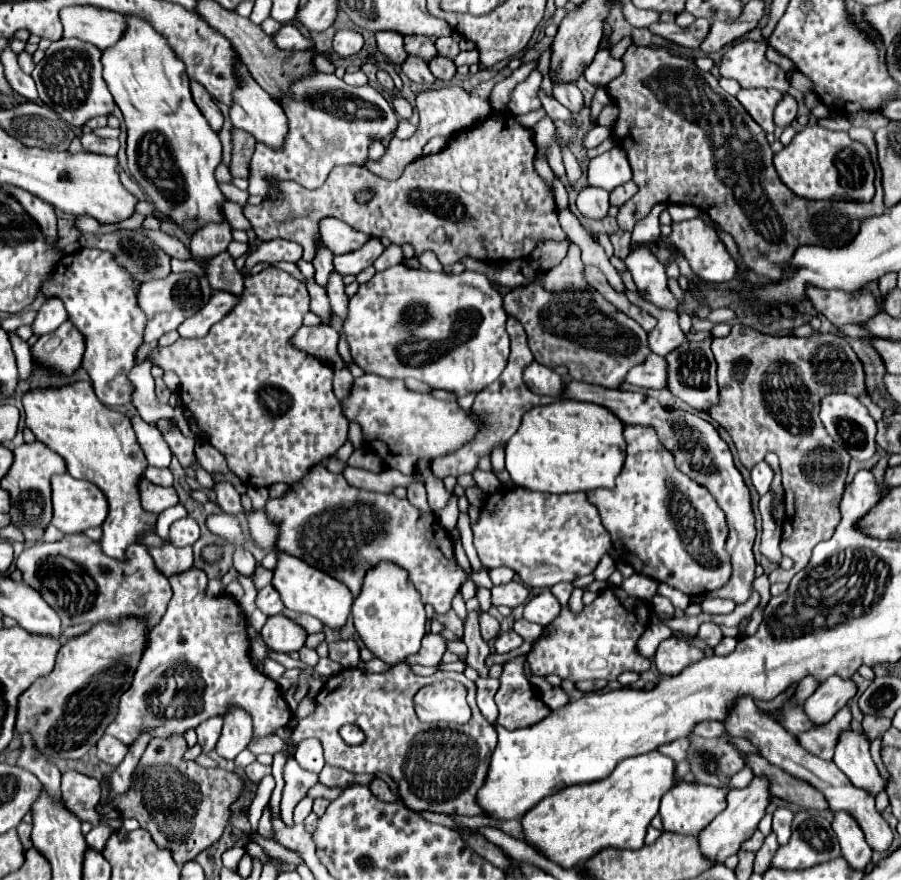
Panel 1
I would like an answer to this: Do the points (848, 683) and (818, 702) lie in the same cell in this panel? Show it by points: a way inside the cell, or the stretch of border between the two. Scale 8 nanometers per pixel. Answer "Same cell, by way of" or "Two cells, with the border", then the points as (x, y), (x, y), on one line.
Same cell, by way of (834, 697)

